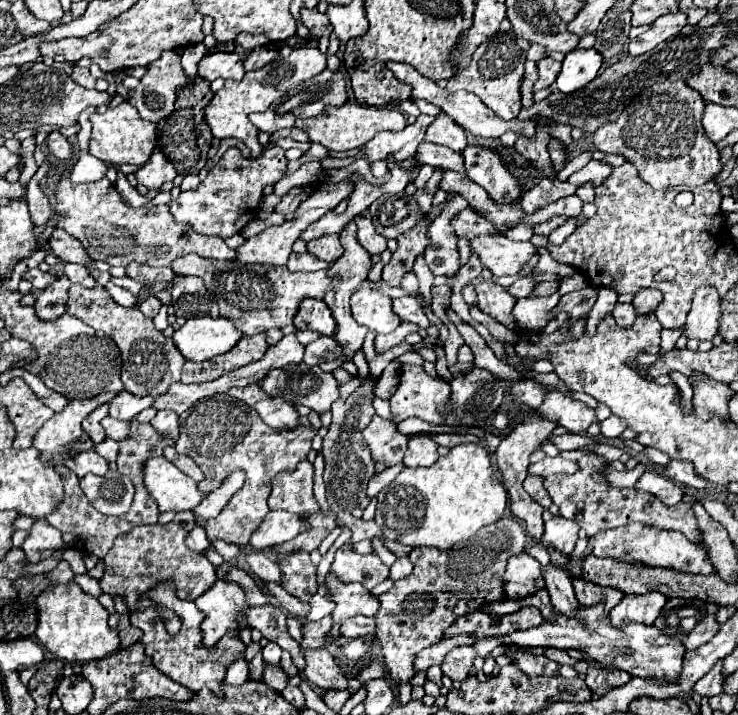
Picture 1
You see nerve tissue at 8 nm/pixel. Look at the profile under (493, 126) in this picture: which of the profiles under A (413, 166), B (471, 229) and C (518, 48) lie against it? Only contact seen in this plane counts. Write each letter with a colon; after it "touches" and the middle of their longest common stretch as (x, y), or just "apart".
A: apart
B: apart
C: touches (488, 106)

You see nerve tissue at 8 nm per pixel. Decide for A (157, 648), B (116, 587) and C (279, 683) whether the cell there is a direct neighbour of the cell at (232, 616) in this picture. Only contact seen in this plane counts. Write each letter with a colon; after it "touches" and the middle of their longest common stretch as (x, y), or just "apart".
A: touches (202, 629)
B: touches (207, 590)
C: apart

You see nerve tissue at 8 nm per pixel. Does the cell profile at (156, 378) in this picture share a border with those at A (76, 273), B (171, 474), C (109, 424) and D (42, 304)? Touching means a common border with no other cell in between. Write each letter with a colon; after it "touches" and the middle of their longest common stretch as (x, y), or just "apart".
A: touches (85, 286)
B: apart
C: apart
D: touches (67, 298)

